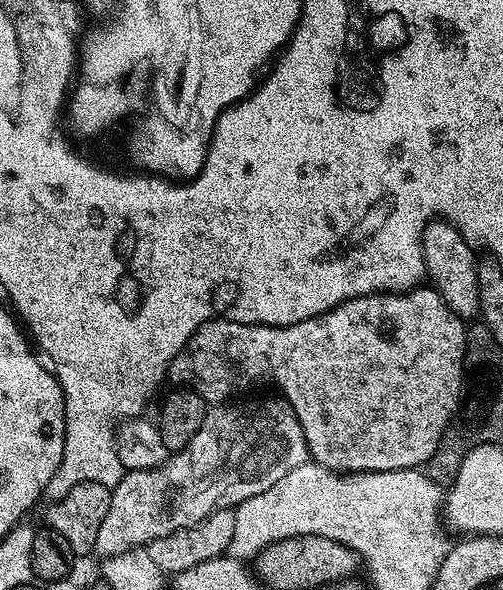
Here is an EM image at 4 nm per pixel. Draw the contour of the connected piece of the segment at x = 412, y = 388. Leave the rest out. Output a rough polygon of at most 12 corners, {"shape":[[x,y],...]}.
{"shape":[[433,288],[291,326],[215,318],[170,362],[207,404],[267,378],[309,457],[425,467],[464,397]]}

